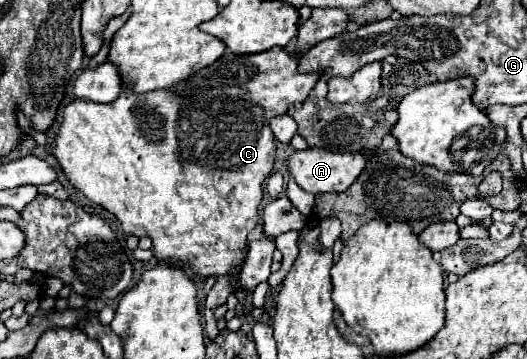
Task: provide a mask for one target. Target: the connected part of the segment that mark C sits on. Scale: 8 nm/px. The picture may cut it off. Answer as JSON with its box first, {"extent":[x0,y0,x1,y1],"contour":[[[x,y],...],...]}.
{"extent":[51,48,319,278],"contour":[[[271,48],[267,52],[259,54],[249,54],[249,56],[237,56],[233,52],[225,52],[217,60],[217,70],[215,64],[189,76],[187,80],[181,80],[181,84],[173,84],[163,90],[153,90],[149,94],[137,94],[133,98],[133,92],[121,92],[119,98],[111,104],[95,104],[87,100],[73,100],[65,106],[63,110],[63,122],[59,126],[59,132],[51,144],[51,152],[61,164],[67,180],[81,190],[89,200],[95,204],[103,206],[111,214],[117,216],[121,222],[123,230],[127,234],[135,236],[149,236],[153,240],[153,252],[157,258],[177,258],[185,262],[189,268],[193,268],[199,276],[209,278],[209,276],[227,276],[229,272],[237,274],[243,258],[247,254],[247,234],[257,226],[259,220],[259,204],[263,200],[263,180],[271,174],[273,162],[275,162],[275,136],[269,128],[269,120],[279,114],[287,114],[289,106],[295,102],[303,102],[309,92],[313,90],[315,82],[319,80],[319,74],[299,74],[297,72],[297,56],[287,52],[285,48]]]}

